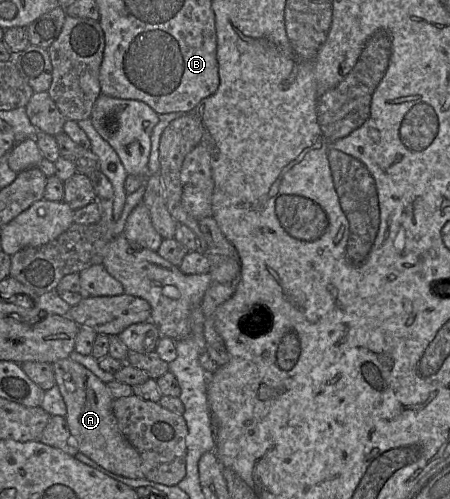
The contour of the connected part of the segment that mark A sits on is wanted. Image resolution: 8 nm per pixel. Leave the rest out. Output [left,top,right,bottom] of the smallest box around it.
[53,357,142,479]

